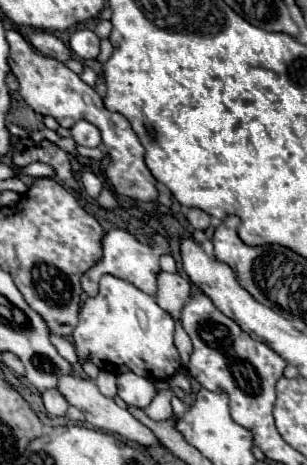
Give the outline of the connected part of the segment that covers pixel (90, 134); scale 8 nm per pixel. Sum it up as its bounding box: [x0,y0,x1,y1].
[70,120,102,148]

